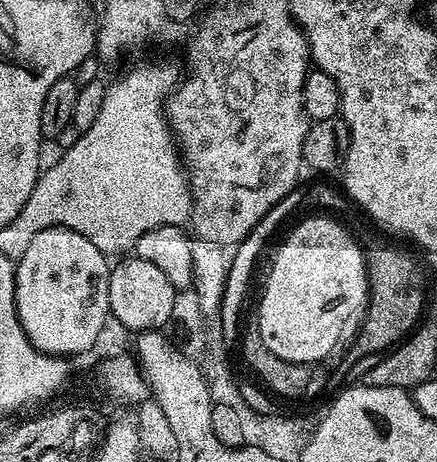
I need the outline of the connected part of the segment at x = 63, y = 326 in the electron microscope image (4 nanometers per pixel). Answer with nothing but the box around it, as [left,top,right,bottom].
[16,228,110,356]

